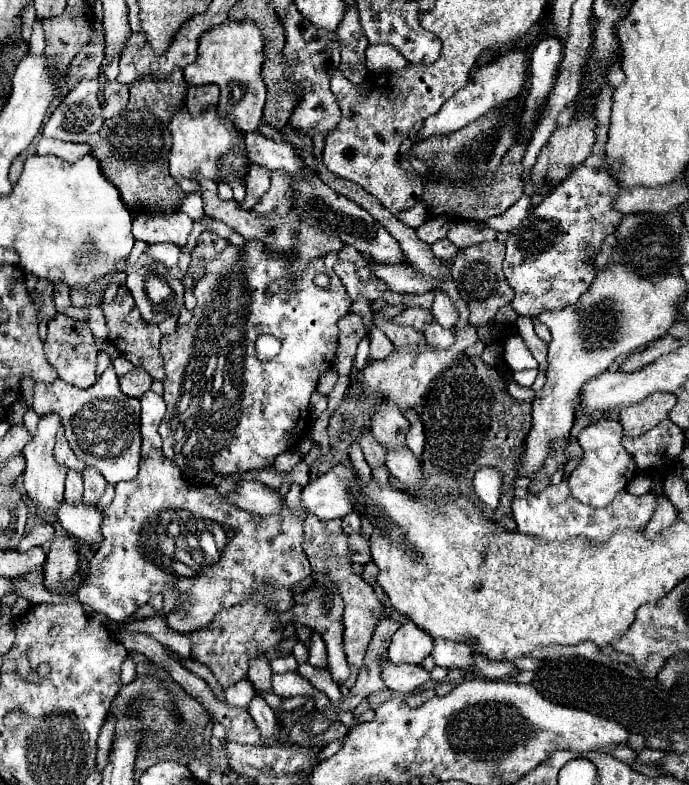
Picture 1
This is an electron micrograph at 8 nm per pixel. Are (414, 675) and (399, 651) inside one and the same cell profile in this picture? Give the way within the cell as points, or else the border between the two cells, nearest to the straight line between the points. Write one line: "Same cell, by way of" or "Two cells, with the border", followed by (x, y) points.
Two cells, with the border (386, 656), (387, 659), (390, 660), (390, 662), (393, 662), (394, 664), (406, 663), (420, 665)

